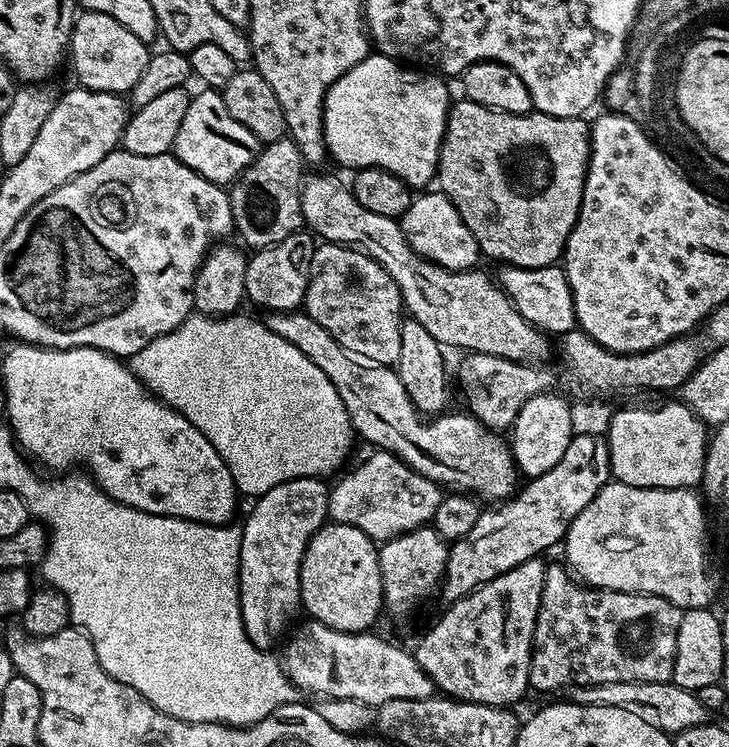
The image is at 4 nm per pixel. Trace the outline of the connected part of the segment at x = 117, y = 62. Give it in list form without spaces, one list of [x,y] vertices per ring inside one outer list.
[[[81,11],[72,21],[70,60],[72,56],[72,68],[80,79],[77,80],[79,87],[95,92],[126,94],[134,82],[142,78],[142,70],[146,70],[149,55],[149,45],[108,14]]]

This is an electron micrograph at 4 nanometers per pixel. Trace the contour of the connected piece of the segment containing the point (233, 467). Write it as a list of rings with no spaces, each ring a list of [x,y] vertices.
[[[199,314],[188,316],[173,332],[159,336],[153,343],[138,350],[136,356],[131,357],[132,373],[151,395],[163,400],[165,404],[183,414],[205,436],[210,442],[210,446],[214,446],[214,450],[218,450],[218,454],[226,462],[237,489],[241,493],[259,494],[266,490],[274,490],[274,486],[278,486],[282,482],[303,476],[327,477],[327,472],[334,471],[347,458],[348,451],[352,448],[352,440],[354,441],[352,423],[346,414],[346,406],[338,398],[338,390],[334,390],[330,378],[326,378],[326,374],[322,374],[322,370],[318,370],[318,366],[314,366],[314,362],[310,362],[310,358],[306,358],[306,354],[302,354],[302,350],[298,350],[298,346],[286,342],[286,338],[278,338],[278,334],[271,332],[267,323],[260,321],[259,324],[258,321],[251,320],[248,316],[240,315],[233,314],[219,318]]]

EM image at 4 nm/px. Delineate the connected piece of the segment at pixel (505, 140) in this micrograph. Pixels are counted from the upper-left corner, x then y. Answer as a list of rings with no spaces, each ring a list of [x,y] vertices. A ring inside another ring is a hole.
[[[457,99],[448,109],[448,121],[444,127],[444,137],[440,147],[440,160],[436,164],[436,179],[439,191],[444,193],[450,202],[462,214],[462,222],[466,222],[470,234],[474,234],[474,242],[478,242],[481,253],[492,260],[501,260],[499,263],[504,266],[514,268],[545,268],[551,264],[556,264],[563,257],[564,247],[572,230],[574,222],[580,213],[580,202],[582,200],[582,190],[584,189],[584,175],[588,172],[588,137],[590,128],[583,119],[558,118],[548,116],[544,112],[535,110],[527,112],[524,116],[515,116],[505,112],[495,112],[486,106],[478,106],[478,102],[473,100]]]

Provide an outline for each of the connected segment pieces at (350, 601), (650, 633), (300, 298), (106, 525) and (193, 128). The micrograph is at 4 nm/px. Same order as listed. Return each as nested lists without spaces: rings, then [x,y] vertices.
[[[325,523],[304,551],[300,567],[300,602],[305,613],[339,632],[366,632],[384,608],[377,541],[354,526]]]
[[[549,563],[544,569],[542,602],[532,635],[529,685],[535,691],[537,688],[540,692],[556,692],[559,688],[568,690],[581,684],[606,682],[669,683],[674,670],[678,622],[682,622],[682,609],[661,596],[587,587],[577,582],[563,563],[560,564]]]
[[[301,230],[282,238],[282,242],[253,251],[248,256],[246,266],[245,297],[249,301],[253,300],[258,307],[268,312],[297,311],[304,303],[304,295],[310,278],[310,266],[317,247],[313,233]]]
[[[15,439],[8,444],[8,452],[12,452],[12,456],[20,456],[16,459],[16,464],[20,464],[20,468],[24,468],[24,493],[21,498],[26,502],[29,513],[39,523],[48,529],[50,535],[48,538],[48,553],[44,556],[42,571],[49,585],[60,591],[66,598],[68,603],[68,618],[75,627],[79,628],[90,638],[90,642],[94,646],[94,654],[98,654],[98,662],[102,662],[102,670],[106,670],[106,674],[110,674],[118,682],[122,682],[126,686],[130,686],[134,690],[138,690],[138,694],[142,694],[155,708],[162,710],[167,716],[173,716],[179,720],[185,720],[191,724],[227,724],[229,720],[248,720],[248,716],[244,716],[244,712],[256,712],[256,708],[264,708],[264,704],[260,704],[260,700],[268,700],[268,692],[272,692],[272,664],[279,661],[279,657],[263,649],[256,648],[246,637],[245,628],[242,626],[242,614],[240,604],[240,557],[239,556],[192,556],[192,532],[188,532],[188,528],[176,528],[176,524],[160,524],[160,516],[155,516],[149,512],[143,512],[140,508],[131,508],[122,502],[118,502],[114,498],[110,498],[100,488],[99,483],[93,480],[91,475],[84,476],[64,476],[68,474],[60,474],[57,480],[43,480],[42,477],[36,476],[36,468],[22,455],[21,449],[18,447]]]
[[[200,90],[188,101],[186,118],[182,118],[182,126],[178,126],[174,155],[202,178],[228,186],[251,166],[261,147],[260,140],[254,138],[242,122],[230,118],[230,110],[226,110],[226,102],[219,91]]]

